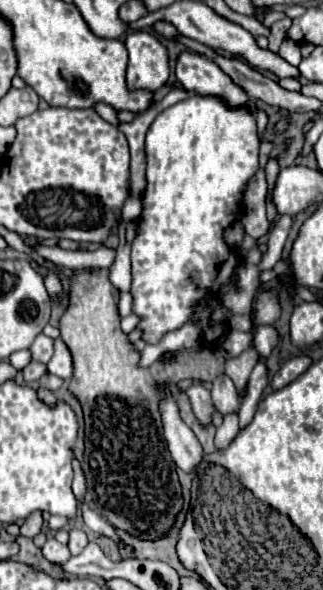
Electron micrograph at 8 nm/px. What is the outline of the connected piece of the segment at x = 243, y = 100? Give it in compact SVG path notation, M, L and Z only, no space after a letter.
M188 50L180 52L176 60L176 78L186 90L194 90L202 96L222 96L230 106L248 106L254 110L248 94L206 56Z

